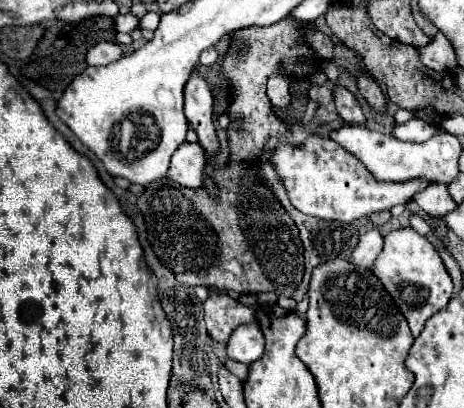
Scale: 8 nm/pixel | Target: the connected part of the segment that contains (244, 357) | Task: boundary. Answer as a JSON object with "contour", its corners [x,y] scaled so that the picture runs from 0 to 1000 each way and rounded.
{"contour":[[[556,792],[539,797],[513,797],[513,806],[500,811],[500,826],[487,841],[491,875],[517,890],[547,890],[569,865],[569,821],[556,801]]]}

